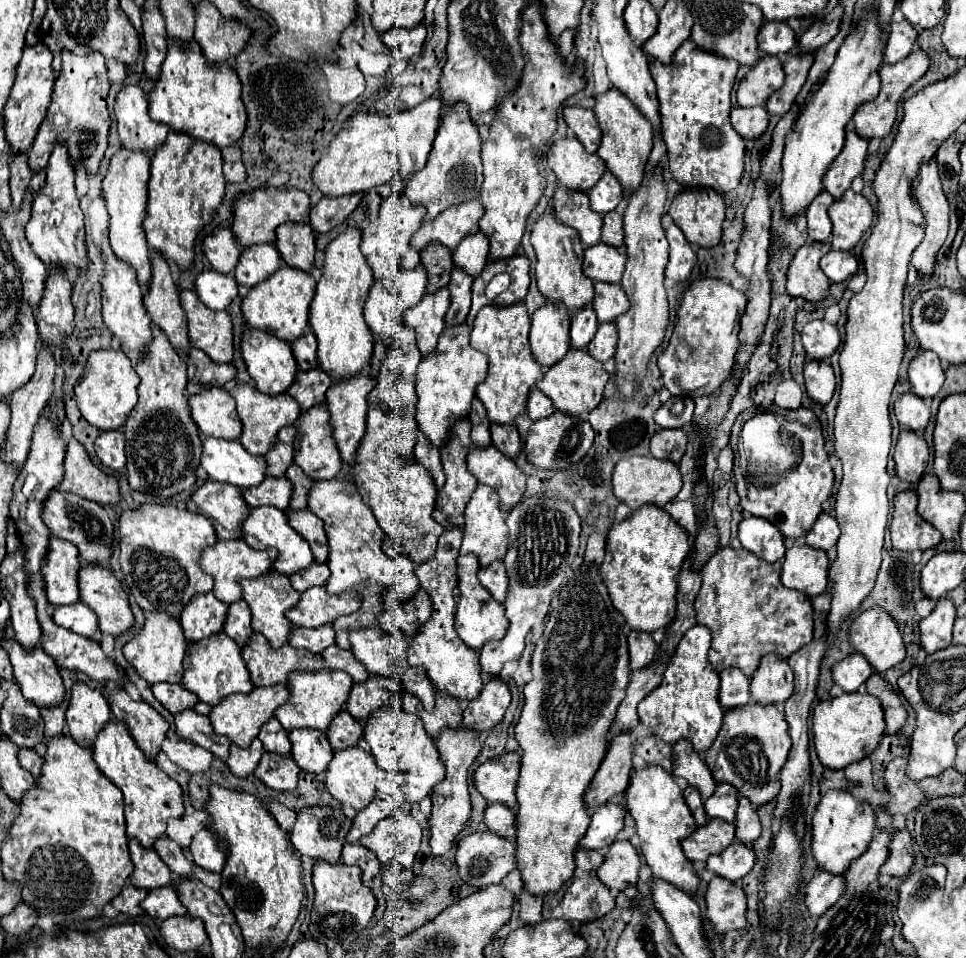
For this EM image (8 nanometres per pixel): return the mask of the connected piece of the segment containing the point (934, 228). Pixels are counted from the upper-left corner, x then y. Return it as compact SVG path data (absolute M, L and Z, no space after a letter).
M935 157L929 159L927 163L923 163L923 165L919 167L919 173L917 173L917 177L915 177L911 189L913 189L913 197L917 199L917 203L919 203L919 207L921 207L921 213L923 213L923 217L925 217L925 223L927 223L927 227L925 227L925 237L923 237L923 241L919 243L919 247L913 251L913 259L911 259L911 261L913 261L913 265L915 265L915 269L917 269L919 273L931 275L931 273L933 273L935 255L937 255L937 251L941 249L943 241L947 239L947 229L949 229L949 203L947 203L947 199L945 199L945 195L943 195L943 189L941 189L941 179L939 179L939 171L937 171L937 161L935 161Z

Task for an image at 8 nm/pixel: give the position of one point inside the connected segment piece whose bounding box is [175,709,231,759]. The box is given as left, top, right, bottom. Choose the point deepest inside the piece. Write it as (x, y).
(191, 726)

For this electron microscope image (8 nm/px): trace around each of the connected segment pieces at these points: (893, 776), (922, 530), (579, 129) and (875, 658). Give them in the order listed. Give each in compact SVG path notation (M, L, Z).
M897 757L887 765L885 771L885 783L887 783L887 791L891 795L891 801L885 805L889 815L897 815L897 813L911 813L913 809L917 809L921 803L925 803L925 793L921 791L917 781L911 781L909 775L905 773L907 759Z
M901 491L893 501L893 521L891 521L891 541L899 551L925 551L937 547L943 537L917 513L917 493Z
M565 107L563 109L563 119L569 125L569 129L575 133L575 137L583 143L587 153L597 153L599 143L601 143L601 129L595 121L595 115L591 109L585 107Z
M881 607L863 611L849 629L849 643L855 651L863 653L871 667L879 673L901 663L907 655L903 635L891 617Z

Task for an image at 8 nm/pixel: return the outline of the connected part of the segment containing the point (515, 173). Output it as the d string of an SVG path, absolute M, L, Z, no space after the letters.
M531 3L521 17L521 49L525 61L523 77L519 89L503 101L495 113L493 125L489 127L489 137L481 149L483 175L485 181L481 185L481 203L485 207L485 215L479 221L479 229L489 239L489 263L483 269L483 275L473 281L473 305L467 315L467 325L473 327L475 315L489 301L485 299L485 287L499 273L511 275L511 285L505 293L497 295L491 303L497 307L507 307L525 299L529 289L529 261L525 255L515 255L521 245L521 237L525 233L525 221L537 201L545 191L545 175L541 169L543 149L551 135L557 129L557 109L563 105L567 97L583 89L583 71L579 67L571 67L565 77L567 65L563 63L557 47L549 41L547 25L543 21L541 9L537 3Z

